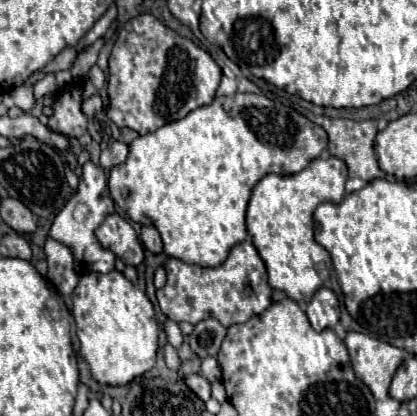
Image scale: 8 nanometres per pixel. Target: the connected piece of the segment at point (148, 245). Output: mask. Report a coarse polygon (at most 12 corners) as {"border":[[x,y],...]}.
{"border":[[154,226],[140,232],[148,252],[162,254],[162,238]]}

